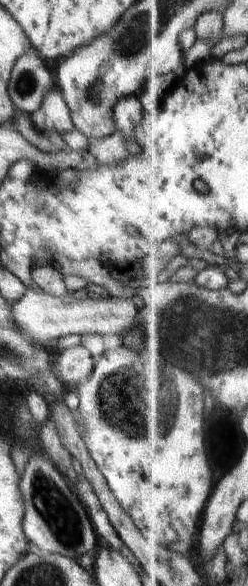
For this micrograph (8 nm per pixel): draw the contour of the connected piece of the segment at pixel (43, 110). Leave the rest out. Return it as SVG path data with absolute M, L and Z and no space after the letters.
M56 85L45 95L43 107L39 107L29 115L35 129L45 135L45 132L57 132L63 136L75 128L70 116L69 108L65 103L62 91Z

